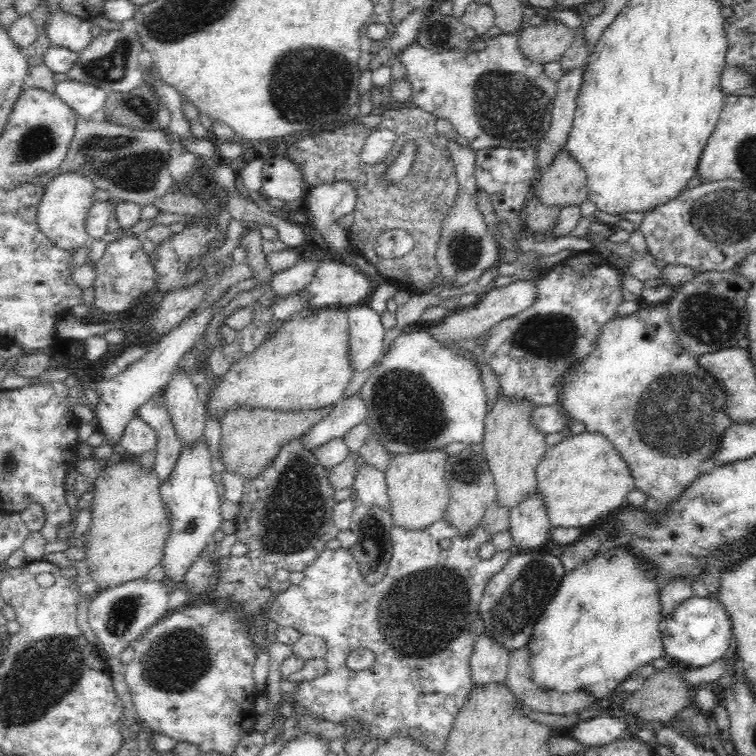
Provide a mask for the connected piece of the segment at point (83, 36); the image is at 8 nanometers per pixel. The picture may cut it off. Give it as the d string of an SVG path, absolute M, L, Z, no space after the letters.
M54 10L45 28L51 45L65 47L73 52L84 51L92 42L92 18L80 18L69 12Z

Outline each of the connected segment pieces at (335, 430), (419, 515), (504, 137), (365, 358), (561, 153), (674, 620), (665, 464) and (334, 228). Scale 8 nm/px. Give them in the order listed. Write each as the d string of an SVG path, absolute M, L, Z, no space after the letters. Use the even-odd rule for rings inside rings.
M358 392L346 396L333 405L333 409L320 422L317 422L307 433L303 434L303 442L308 448L316 448L330 438L340 438L368 416L365 400Z
M446 446L413 453L394 455L385 472L391 518L395 526L408 530L421 530L433 522L443 520L444 511L450 500L446 480L445 464L448 454Z
M500 33L495 39L489 40L488 48L481 51L464 51L455 47L443 52L434 52L416 42L410 44L398 58L406 67L405 77L412 85L411 102L437 119L450 121L456 132L464 136L476 151L492 147L536 148L552 124L556 81L546 77L542 65L524 56L518 40L519 36L516 34Z
M369 300L343 308L349 321L349 348L352 368L364 372L382 356L382 341L387 332L381 314L370 307Z
M560 146L554 160L539 171L532 191L548 206L582 204L589 198L587 175L565 146Z
M714 594L708 596L692 595L674 612L665 616L659 624L665 656L683 662L689 668L712 664L720 658L731 655L734 648L733 628L730 615Z
M668 300L656 303L654 307L640 308L634 314L629 314L625 317L616 318L612 322L608 322L604 326L604 330L600 332L595 351L592 351L590 355L583 358L577 365L569 368L567 375L563 376L563 383L561 384L561 391L559 394L559 403L561 408L566 412L566 415L570 418L571 423L575 421L584 422L585 430L588 432L599 432L603 434L620 453L620 456L624 459L624 462L628 465L630 472L632 473L635 488L645 492L649 498L654 498L657 503L664 504L666 509L671 507L674 501L679 499L679 496L684 492L688 485L699 478L699 476L709 471L713 465L711 464L711 456L718 451L719 442L724 434L724 431L731 426L733 420L731 416L728 416L725 411L725 402L727 396L720 381L712 374L709 375L704 368L700 368L700 364L696 362L697 356L688 354L686 348L679 341L679 336L675 335L673 324L669 320L668 315ZM672 374L672 394L664 394L662 390L666 380L664 378L670 378Z
M335 181L311 186L306 193L314 233L322 234L330 252L338 252L344 257L351 242L349 231L340 228L338 218L354 210L356 188L349 182Z

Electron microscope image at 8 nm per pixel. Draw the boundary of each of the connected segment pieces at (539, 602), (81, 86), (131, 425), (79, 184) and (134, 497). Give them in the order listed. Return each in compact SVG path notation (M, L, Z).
M540 549L532 551L512 551L513 556L500 572L488 582L479 604L479 616L486 630L500 644L510 648L510 653L528 644L533 626L538 617L554 597L566 571L560 557Z
M68 78L56 84L56 96L76 112L77 117L90 118L99 110L104 110L108 92Z
M134 417L124 428L118 447L130 454L154 453L159 444L156 431L144 421Z
M80 171L58 174L45 187L45 192L37 208L37 221L44 236L48 237L58 248L82 251L91 241L86 232L88 209L96 202L94 199L96 185Z
M120 460L112 465L106 465L96 477L92 523L88 541L85 543L86 561L90 565L90 580L96 582L99 590L119 586L124 582L143 578L154 566L161 564L164 558L164 548L172 532L172 517L160 494L162 482L153 470L132 460Z

